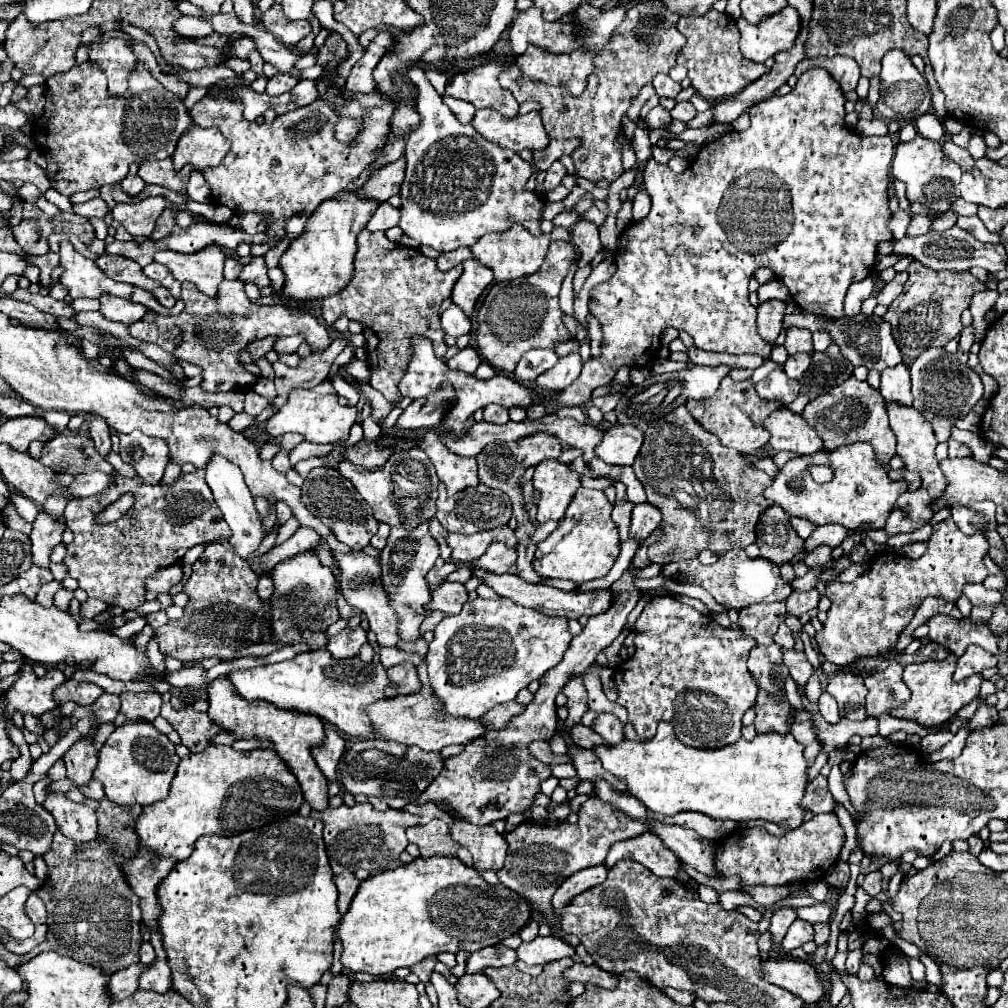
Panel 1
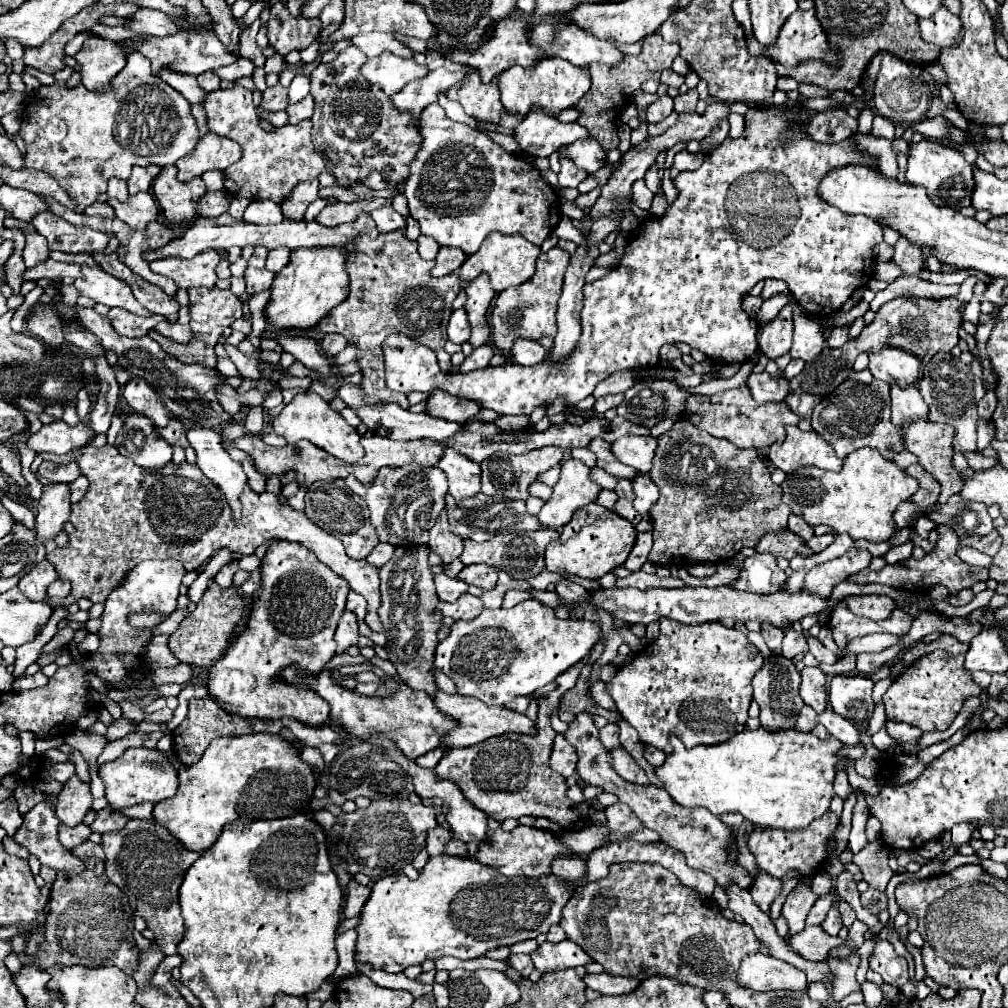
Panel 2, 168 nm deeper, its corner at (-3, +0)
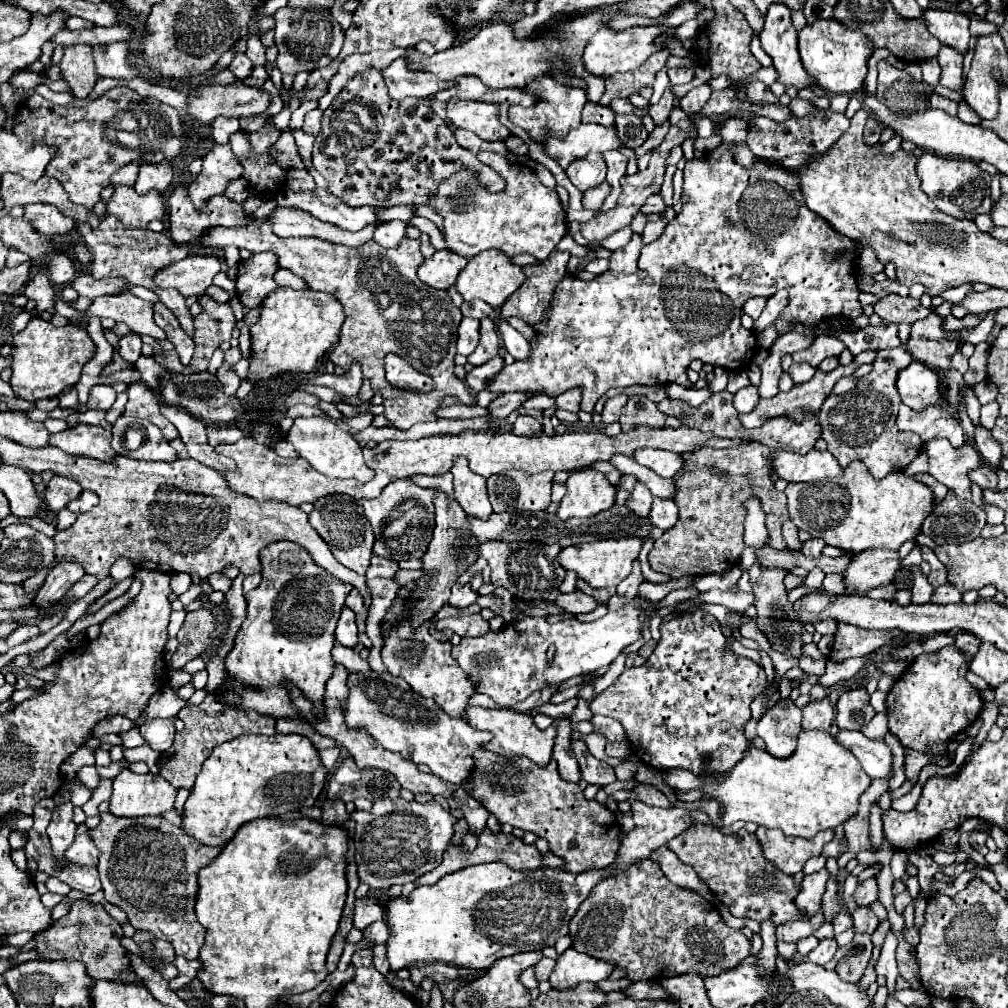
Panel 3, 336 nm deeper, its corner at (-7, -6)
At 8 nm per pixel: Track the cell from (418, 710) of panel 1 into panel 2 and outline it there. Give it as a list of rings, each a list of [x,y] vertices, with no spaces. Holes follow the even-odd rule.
[[[437,692],[435,696],[435,706],[443,712],[443,714],[449,714],[451,718],[455,718],[459,722],[459,728],[451,730],[447,736],[445,736],[445,742],[451,746],[451,748],[457,748],[457,746],[473,746],[473,744],[479,744],[491,736],[501,736],[505,732],[515,732],[515,734],[537,734],[537,726],[533,720],[529,720],[525,714],[519,714],[519,712],[513,712],[505,706],[487,706],[483,704],[481,700],[477,698],[471,698],[471,696],[461,696],[461,694],[445,694],[445,692]]]

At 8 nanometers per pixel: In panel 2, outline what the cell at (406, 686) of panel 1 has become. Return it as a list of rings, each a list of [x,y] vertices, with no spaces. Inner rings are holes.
[[[397,546],[393,558],[379,570],[379,618],[387,636],[385,650],[389,654],[389,660],[395,664],[401,680],[413,690],[423,690],[429,696],[435,696],[439,688],[433,674],[433,654],[439,642],[437,632],[443,626],[443,620],[437,612],[439,600],[429,568],[431,564],[427,562],[427,546]]]

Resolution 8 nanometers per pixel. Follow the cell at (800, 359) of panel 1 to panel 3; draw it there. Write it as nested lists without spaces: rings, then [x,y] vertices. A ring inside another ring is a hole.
[[[791,364],[791,368],[787,370],[787,374],[793,378],[793,382],[795,384],[801,384],[801,382],[805,382],[805,380],[811,380],[813,378],[813,372],[815,372],[815,368],[813,366],[809,366],[809,364]]]

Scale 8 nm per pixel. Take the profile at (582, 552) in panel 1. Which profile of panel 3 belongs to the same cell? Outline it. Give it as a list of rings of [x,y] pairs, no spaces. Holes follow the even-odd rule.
[[[633,536],[619,538],[619,540],[597,540],[597,542],[591,542],[591,544],[563,548],[557,556],[557,562],[567,572],[575,572],[579,578],[583,578],[593,588],[617,586],[631,572],[631,564],[639,556],[641,546],[643,546],[643,540],[633,538]]]

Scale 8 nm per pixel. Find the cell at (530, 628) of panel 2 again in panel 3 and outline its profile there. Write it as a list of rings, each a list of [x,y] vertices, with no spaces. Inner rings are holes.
[[[627,604],[623,610],[607,612],[603,618],[593,622],[569,618],[549,624],[545,618],[525,616],[523,620],[509,622],[499,632],[489,630],[477,638],[463,638],[459,646],[453,646],[453,656],[469,674],[475,692],[491,696],[501,708],[511,708],[535,690],[545,686],[553,688],[567,678],[609,666],[627,644],[639,640],[639,614],[643,608],[647,608],[647,604]],[[551,644],[555,644],[555,656],[549,662],[547,648]]]

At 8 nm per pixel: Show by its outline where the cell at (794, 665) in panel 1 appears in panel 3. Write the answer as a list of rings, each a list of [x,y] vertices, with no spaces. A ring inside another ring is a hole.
[[[821,698],[821,700],[811,700],[805,708],[803,708],[803,730],[829,730],[833,724],[833,716],[835,710],[829,702],[829,698]]]

